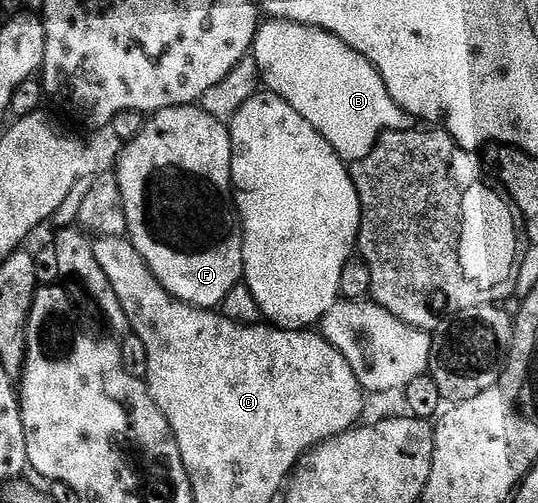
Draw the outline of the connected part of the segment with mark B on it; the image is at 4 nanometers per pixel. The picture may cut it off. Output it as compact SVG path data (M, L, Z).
M269 19L258 28L251 55L257 60L264 88L291 103L346 163L362 161L381 134L407 133L414 128L414 117L391 99L375 66L327 31Z

